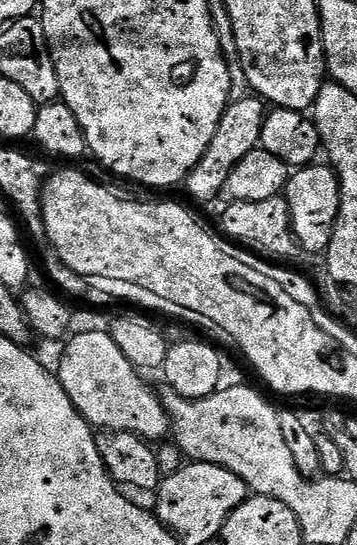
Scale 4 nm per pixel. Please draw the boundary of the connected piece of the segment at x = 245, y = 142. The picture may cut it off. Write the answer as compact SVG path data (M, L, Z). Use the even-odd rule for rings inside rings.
M248 97L246 99L236 99L228 102L225 113L217 125L217 133L213 133L213 141L209 141L209 149L197 161L197 165L187 174L185 188L199 203L207 203L210 199L219 199L225 177L233 173L233 165L241 161L250 151L256 150L260 146L259 138L263 132L263 120L265 118L264 100L258 97Z

